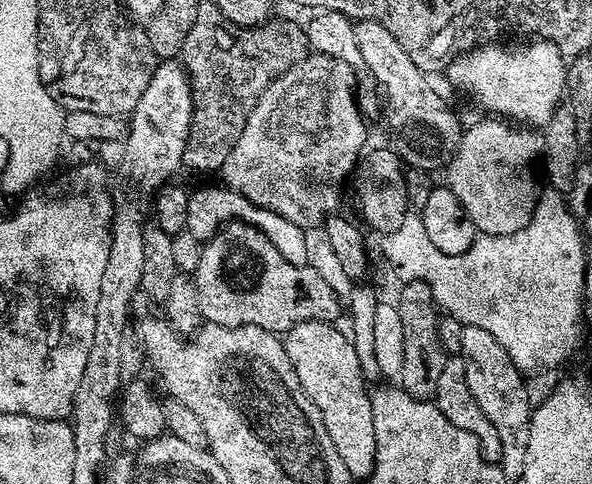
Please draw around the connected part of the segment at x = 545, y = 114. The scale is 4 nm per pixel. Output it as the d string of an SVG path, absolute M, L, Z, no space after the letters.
M535 39L533 43L522 44L519 48L497 48L497 43L487 43L479 47L482 48L479 52L470 52L467 56L460 57L451 66L450 76L491 117L505 118L507 121L541 130L546 127L554 111L563 103L568 64L546 40Z

